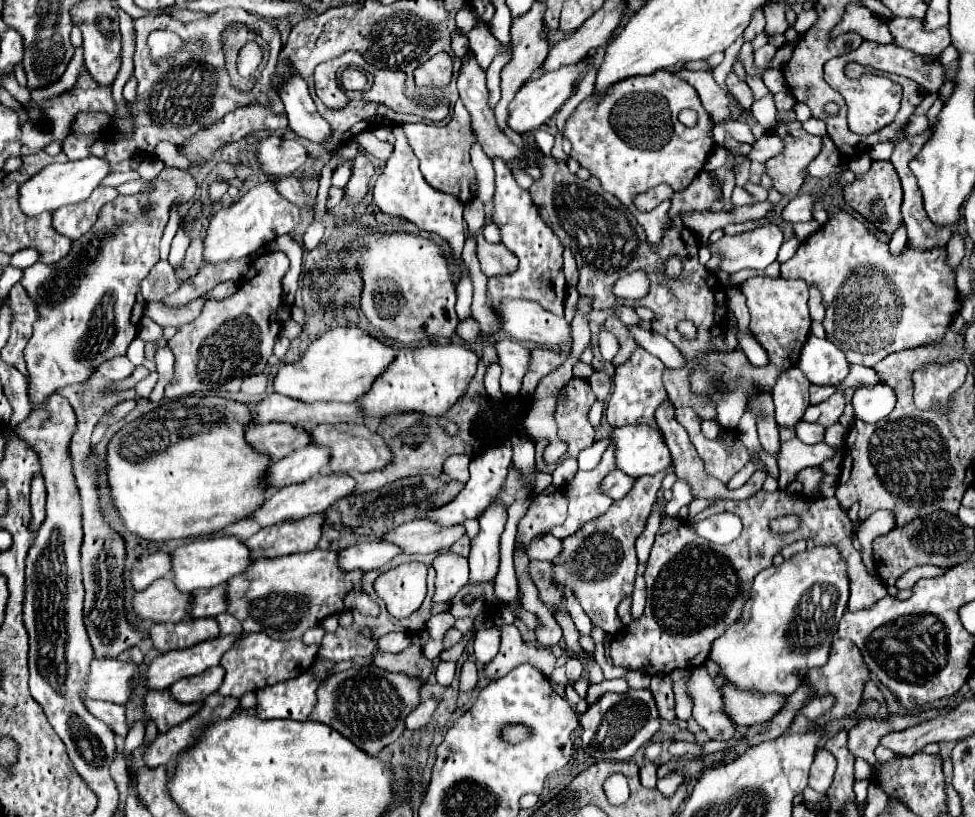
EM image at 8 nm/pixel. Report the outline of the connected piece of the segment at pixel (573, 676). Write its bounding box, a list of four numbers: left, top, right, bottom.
[566,657,586,683]

